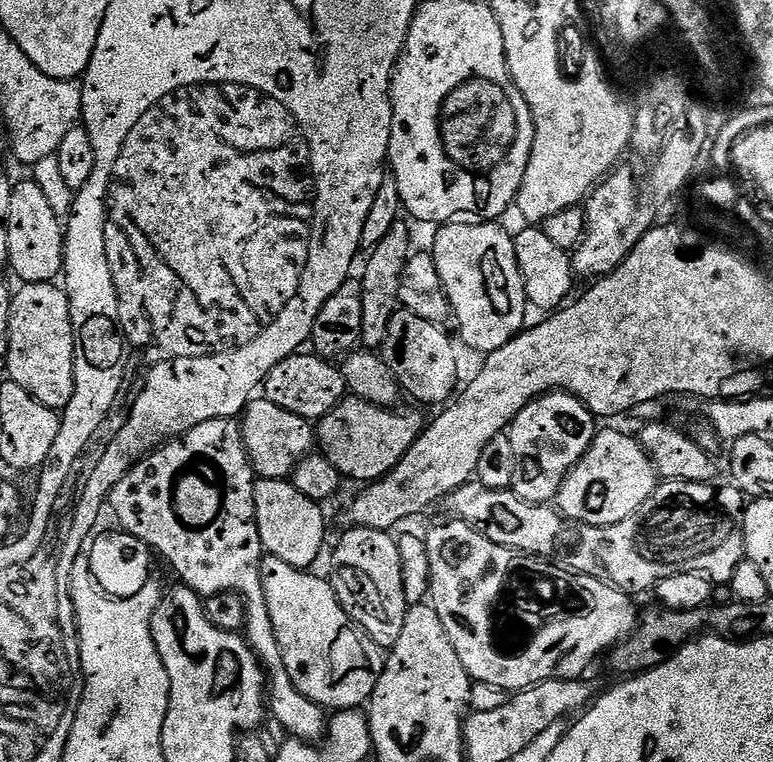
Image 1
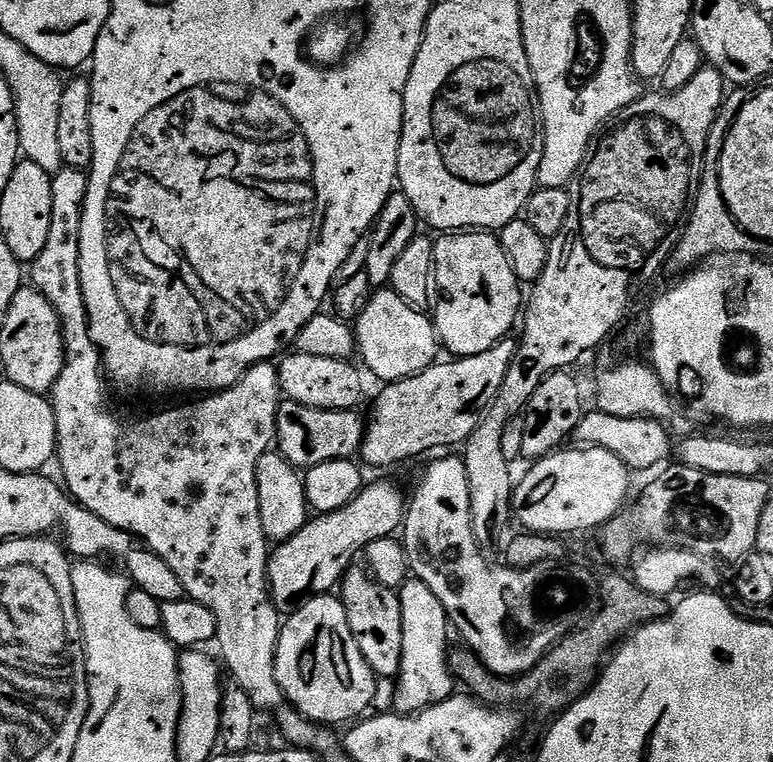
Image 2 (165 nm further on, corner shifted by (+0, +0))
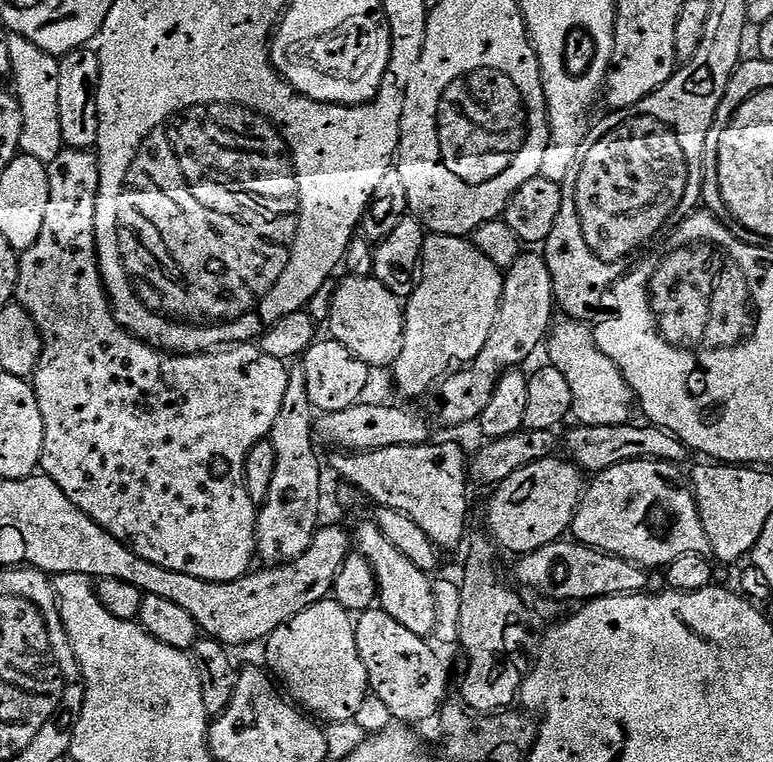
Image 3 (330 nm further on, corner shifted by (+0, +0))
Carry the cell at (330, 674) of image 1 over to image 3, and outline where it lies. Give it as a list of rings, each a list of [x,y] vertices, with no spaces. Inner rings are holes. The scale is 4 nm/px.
[[[335,598],[319,600],[314,606],[302,610],[302,614],[298,614],[290,622],[278,626],[278,630],[274,630],[274,634],[268,637],[266,647],[268,660],[272,663],[271,675],[283,685],[287,695],[305,713],[321,721],[329,720],[332,724],[344,724],[363,710],[364,699],[369,699],[370,696],[366,666],[362,666],[362,658],[358,654],[353,617]]]

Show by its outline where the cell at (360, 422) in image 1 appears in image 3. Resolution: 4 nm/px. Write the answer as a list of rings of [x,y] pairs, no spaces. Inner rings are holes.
[[[525,251],[504,272],[504,294],[500,299],[500,313],[496,328],[490,334],[486,346],[471,364],[453,371],[439,385],[440,416],[448,424],[472,424],[490,406],[496,384],[505,372],[520,366],[536,352],[536,347],[545,343],[554,323],[554,299],[552,292],[552,272],[547,268],[547,260],[539,251]]]

